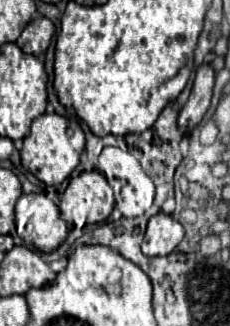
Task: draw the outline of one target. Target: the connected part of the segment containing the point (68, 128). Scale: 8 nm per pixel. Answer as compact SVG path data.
M43 114L33 120L29 136L23 140L21 150L21 164L25 170L35 174L45 184L61 184L71 172L77 168L81 152L85 148L85 134L75 120L67 120L59 114Z

